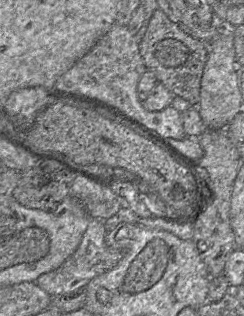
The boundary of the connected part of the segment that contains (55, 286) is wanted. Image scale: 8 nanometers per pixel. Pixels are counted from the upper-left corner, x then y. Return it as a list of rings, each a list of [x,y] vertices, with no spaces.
[[[91,219],[76,251],[57,269],[42,274],[35,283],[52,296],[70,294],[95,277],[113,269],[126,255],[126,249],[113,249],[106,245],[106,228],[102,219]]]

